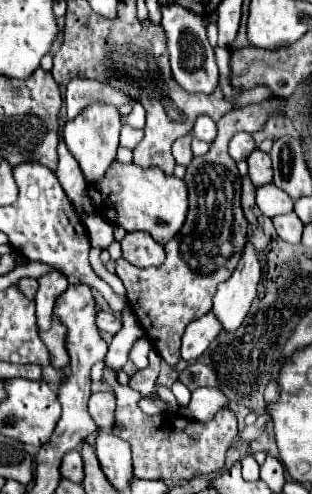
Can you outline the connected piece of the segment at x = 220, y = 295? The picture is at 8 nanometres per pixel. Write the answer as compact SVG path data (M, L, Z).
M248 242L232 278L228 278L224 284L220 284L220 288L214 296L212 312L226 332L236 332L236 328L240 328L240 324L242 324L244 316L248 314L250 304L256 296L256 286L258 286L260 274L262 274L260 262L256 258L254 246Z

